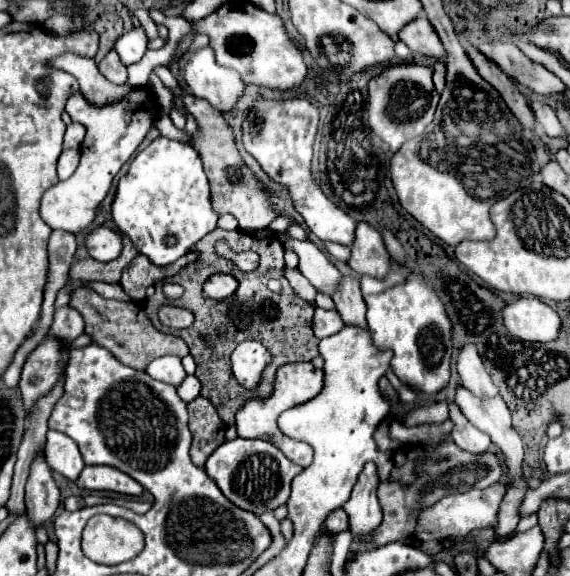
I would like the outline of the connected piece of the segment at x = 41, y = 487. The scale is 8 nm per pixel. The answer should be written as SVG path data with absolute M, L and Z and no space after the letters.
M39 456L33 466L25 486L25 504L27 504L27 518L33 528L47 522L59 506L59 488L51 478L51 468L47 466L45 458Z

